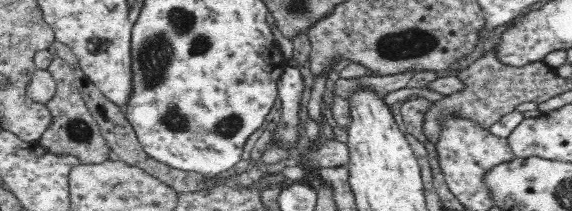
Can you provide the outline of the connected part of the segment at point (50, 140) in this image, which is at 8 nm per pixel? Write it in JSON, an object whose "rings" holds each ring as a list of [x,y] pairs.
{"rings":[[[60,58],[54,59],[48,65],[47,72],[56,83],[56,91],[54,95],[47,101],[47,113],[51,113],[53,122],[42,135],[39,144],[46,151],[55,154],[56,156],[74,156],[78,158],[78,162],[84,165],[100,165],[110,160],[111,148],[102,134],[98,122],[92,116],[92,112],[85,104],[84,98],[76,85],[73,69],[70,64]]]}

